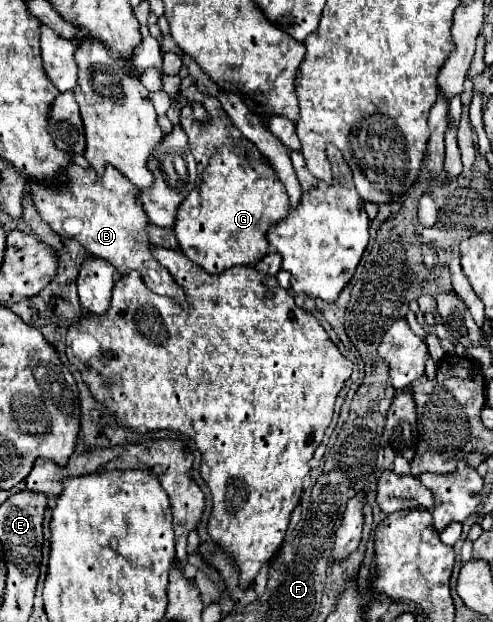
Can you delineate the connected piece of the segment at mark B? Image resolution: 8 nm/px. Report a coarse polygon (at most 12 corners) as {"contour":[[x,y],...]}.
{"contour":[[116,168],[30,184],[52,230],[186,308],[150,252],[138,188]]}

